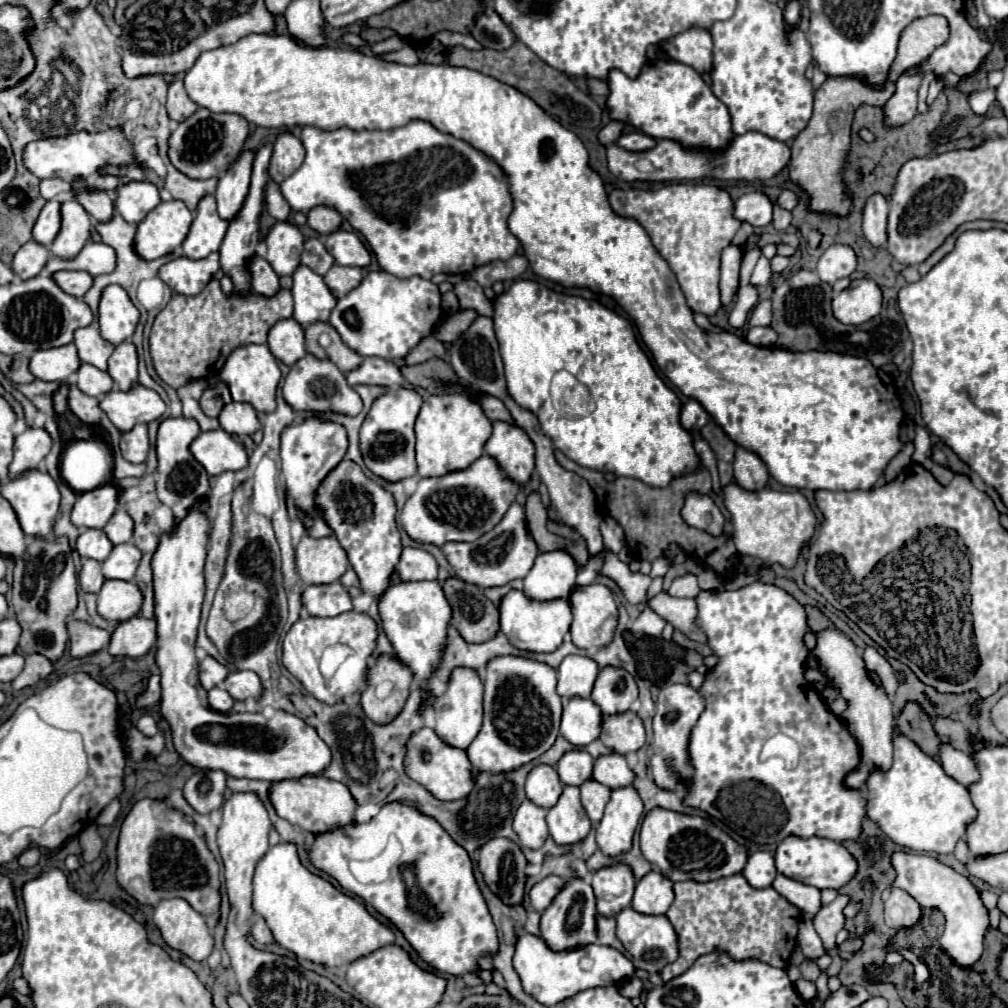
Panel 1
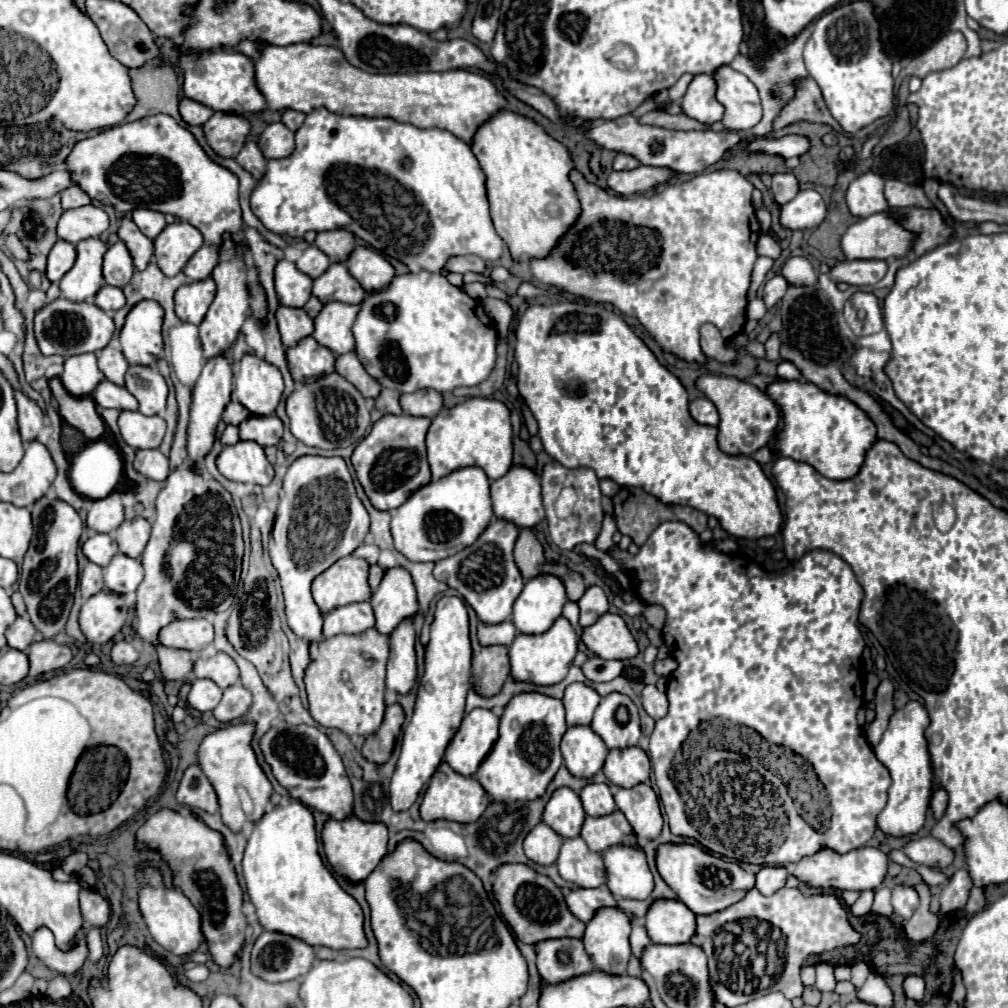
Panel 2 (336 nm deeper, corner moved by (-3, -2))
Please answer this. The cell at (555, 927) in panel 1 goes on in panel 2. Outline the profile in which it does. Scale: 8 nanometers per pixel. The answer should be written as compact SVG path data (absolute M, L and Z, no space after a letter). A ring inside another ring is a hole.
M554 938L536 944L538 972L544 984L558 984L594 970L584 942L578 938Z

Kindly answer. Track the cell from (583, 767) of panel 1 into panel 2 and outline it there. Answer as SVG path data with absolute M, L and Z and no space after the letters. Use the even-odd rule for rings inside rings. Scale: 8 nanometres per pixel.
M586 784L580 790L580 800L582 800L586 814L590 816L604 816L616 810L608 784Z

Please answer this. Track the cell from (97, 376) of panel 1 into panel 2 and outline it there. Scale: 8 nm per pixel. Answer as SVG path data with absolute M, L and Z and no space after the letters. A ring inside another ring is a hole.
M102 380L94 394L92 394L94 402L100 404L102 408L116 408L116 410L138 410L138 402L136 398L124 388L124 386L116 386L110 380Z

